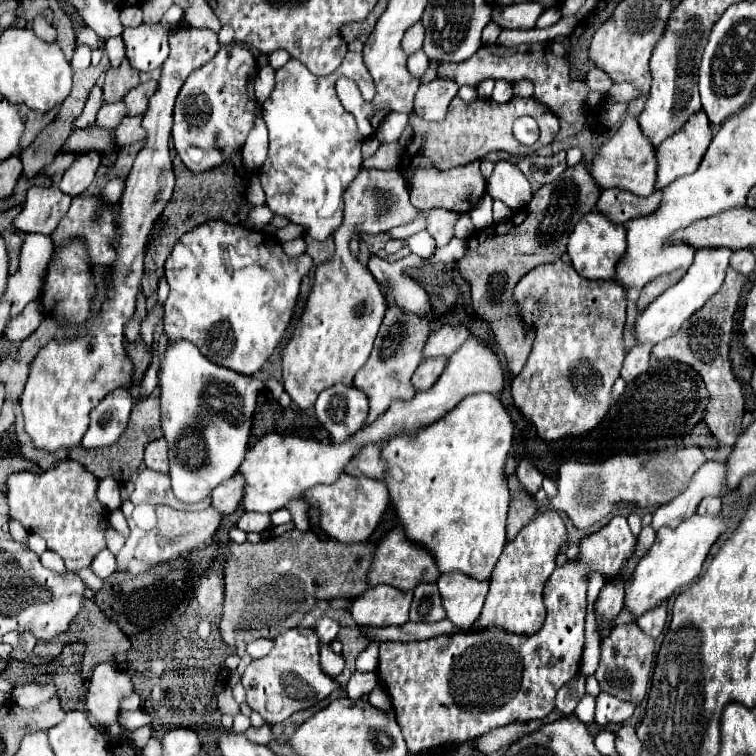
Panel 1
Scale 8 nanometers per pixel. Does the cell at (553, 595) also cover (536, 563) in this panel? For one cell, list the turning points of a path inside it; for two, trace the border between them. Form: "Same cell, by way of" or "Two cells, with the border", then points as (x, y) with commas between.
Two cells, with the border (481, 629), (504, 628), (507, 632), (518, 634), (519, 636), (528, 636), (539, 632), (546, 618), (543, 588), (548, 577), (557, 567)

